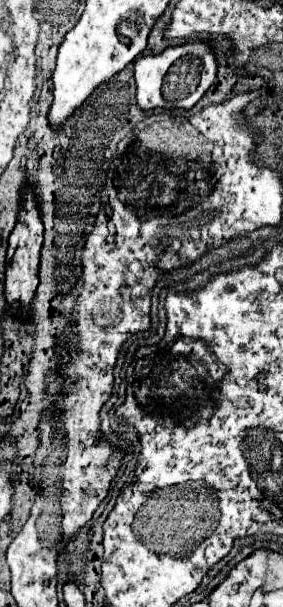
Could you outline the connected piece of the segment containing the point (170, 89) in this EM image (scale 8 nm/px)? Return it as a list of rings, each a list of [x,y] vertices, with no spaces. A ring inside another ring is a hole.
[[[183,43],[177,47],[167,47],[163,53],[159,55],[147,55],[147,57],[137,57],[135,61],[135,81],[137,81],[137,105],[141,107],[141,111],[151,111],[155,107],[167,107],[169,103],[173,103],[173,109],[189,110],[205,95],[205,91],[211,87],[211,83],[215,81],[215,73],[217,73],[217,61],[209,49],[209,45],[205,43]]]

